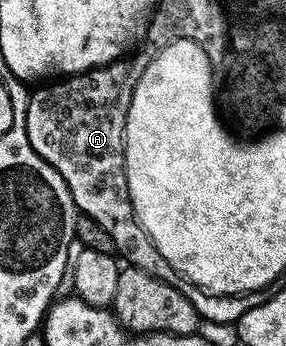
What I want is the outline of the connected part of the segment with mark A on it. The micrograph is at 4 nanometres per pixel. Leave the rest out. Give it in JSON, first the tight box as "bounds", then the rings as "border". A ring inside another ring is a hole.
{"bounds":[25,53,270,324],"border":[[[148,53],[136,54],[118,58],[117,61],[109,62],[106,66],[97,66],[85,74],[71,74],[62,77],[49,84],[54,84],[54,86],[38,85],[36,87],[38,90],[34,94],[32,91],[28,95],[29,103],[25,109],[25,127],[27,136],[31,140],[31,148],[35,148],[37,155],[47,164],[51,164],[51,168],[55,168],[55,172],[59,172],[59,176],[63,176],[78,211],[91,216],[91,220],[96,220],[99,224],[103,224],[103,228],[107,228],[107,233],[111,236],[111,241],[117,249],[116,257],[118,259],[124,260],[135,268],[143,268],[143,272],[174,286],[179,293],[187,296],[187,300],[191,300],[191,304],[195,304],[195,312],[204,321],[215,324],[227,324],[228,322],[236,324],[243,316],[243,312],[251,312],[251,308],[255,308],[269,299],[270,291],[268,289],[252,290],[250,294],[242,295],[213,294],[202,286],[196,286],[191,280],[177,274],[175,268],[171,268],[171,264],[167,264],[167,260],[163,260],[163,255],[159,253],[159,248],[155,248],[151,236],[147,236],[145,229],[137,223],[137,213],[134,212],[131,204],[125,175],[125,125],[127,124],[127,112],[131,108],[131,96],[135,92],[135,84],[139,84],[139,76],[143,76],[150,55]]]}

